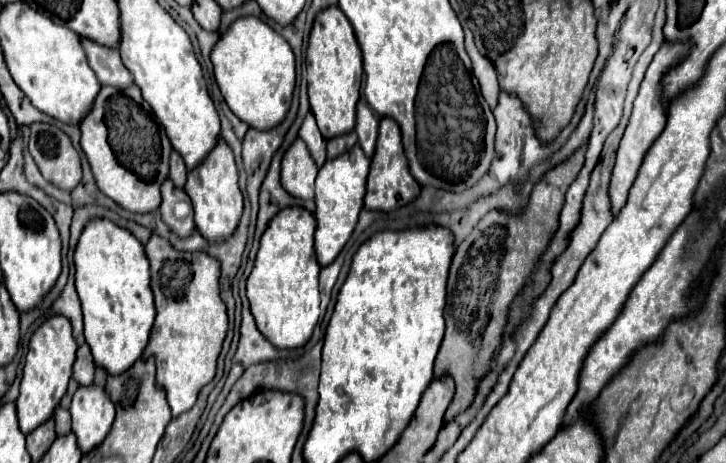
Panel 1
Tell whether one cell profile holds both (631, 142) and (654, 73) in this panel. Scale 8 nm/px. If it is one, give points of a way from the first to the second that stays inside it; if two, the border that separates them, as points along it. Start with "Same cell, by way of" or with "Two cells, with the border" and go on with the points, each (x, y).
Same cell, by way of (641, 133)

